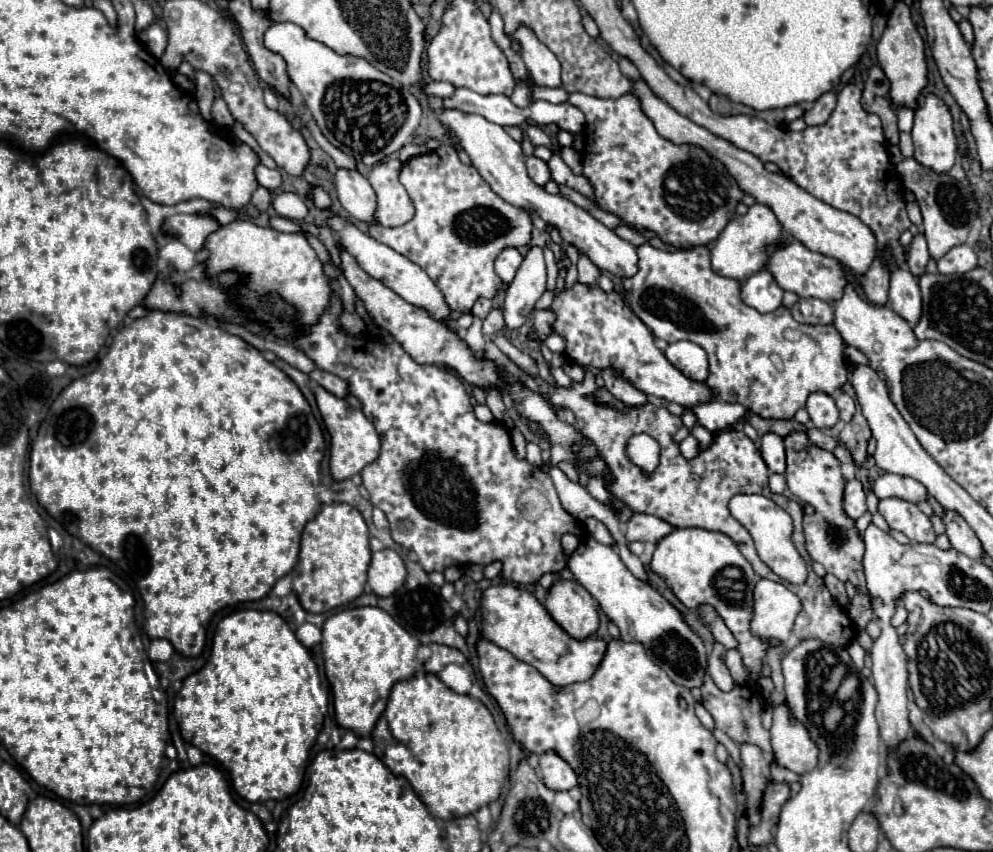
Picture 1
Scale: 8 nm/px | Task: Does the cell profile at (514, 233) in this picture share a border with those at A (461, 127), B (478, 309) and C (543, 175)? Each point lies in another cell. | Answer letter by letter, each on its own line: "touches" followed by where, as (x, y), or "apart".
A: touches (495, 192)
B: touches (477, 299)
C: apart

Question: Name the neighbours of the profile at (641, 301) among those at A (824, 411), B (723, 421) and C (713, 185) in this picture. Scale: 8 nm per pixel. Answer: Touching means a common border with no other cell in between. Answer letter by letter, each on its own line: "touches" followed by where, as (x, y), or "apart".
A: touches (816, 391)
B: touches (731, 402)
C: touches (695, 246)

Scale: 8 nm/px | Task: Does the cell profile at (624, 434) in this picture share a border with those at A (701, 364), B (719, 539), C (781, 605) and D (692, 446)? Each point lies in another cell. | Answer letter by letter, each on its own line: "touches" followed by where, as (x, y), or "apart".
A: apart
B: touches (731, 539)
C: touches (767, 577)
D: touches (683, 455)

